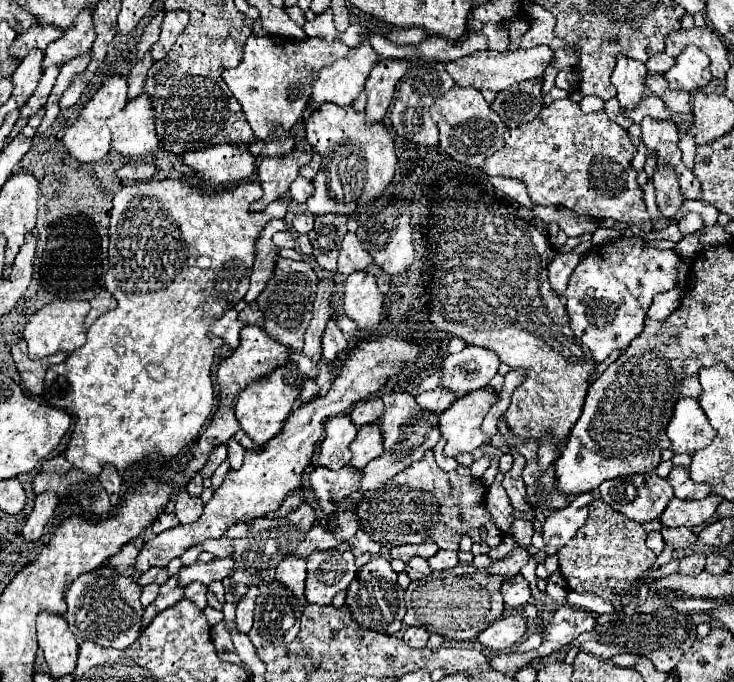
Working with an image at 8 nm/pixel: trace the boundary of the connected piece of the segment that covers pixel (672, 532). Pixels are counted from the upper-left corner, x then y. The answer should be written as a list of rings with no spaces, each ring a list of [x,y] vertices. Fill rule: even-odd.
[[[666,528],[662,530],[662,536],[666,540],[666,544],[674,546],[674,548],[688,548],[696,544],[698,534],[692,532],[692,528]]]

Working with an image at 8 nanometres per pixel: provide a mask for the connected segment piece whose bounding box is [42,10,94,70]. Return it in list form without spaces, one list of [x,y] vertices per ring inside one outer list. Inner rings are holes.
[[[84,10],[76,18],[76,26],[72,26],[68,32],[64,32],[62,38],[52,42],[44,52],[44,68],[66,64],[76,56],[82,56],[90,52],[94,42],[94,26],[92,26],[92,10]]]

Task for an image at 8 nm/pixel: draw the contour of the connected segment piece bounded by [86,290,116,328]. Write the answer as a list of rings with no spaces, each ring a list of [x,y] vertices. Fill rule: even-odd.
[[[102,290],[96,298],[90,300],[90,304],[92,304],[92,310],[90,310],[90,314],[86,316],[86,328],[88,328],[98,316],[102,316],[104,312],[114,310],[114,308],[116,308],[116,298],[114,298],[108,290]]]

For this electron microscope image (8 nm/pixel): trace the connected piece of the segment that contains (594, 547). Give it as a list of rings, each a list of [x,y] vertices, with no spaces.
[[[602,498],[592,500],[586,522],[578,528],[578,534],[558,552],[560,574],[564,576],[568,590],[578,594],[592,592],[606,602],[612,602],[614,596],[620,600],[626,598],[632,584],[646,572],[646,568],[654,564],[654,560],[656,554],[646,546],[644,528],[624,514],[612,510]]]

